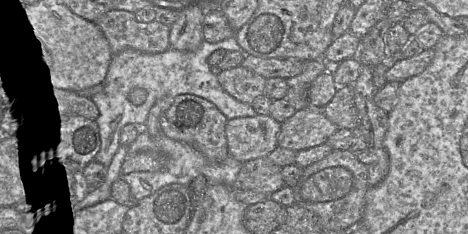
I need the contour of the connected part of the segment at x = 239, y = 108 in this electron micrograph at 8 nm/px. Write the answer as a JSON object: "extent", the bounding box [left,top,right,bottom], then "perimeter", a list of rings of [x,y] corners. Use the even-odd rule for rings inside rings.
{"extent":[91,36,258,168],"perimeter":[[[233,36],[216,43],[204,40],[195,51],[178,51],[169,48],[161,53],[149,54],[126,49],[114,54],[103,81],[103,90],[91,98],[100,112],[96,120],[101,137],[97,162],[108,168],[121,145],[122,128],[127,124],[145,126],[151,107],[161,98],[174,99],[181,94],[196,95],[213,103],[228,120],[258,115],[251,104],[240,102],[229,95],[218,82],[217,76],[212,73],[208,58],[218,49],[237,51],[243,55],[245,53]],[[135,89],[143,89],[147,93],[147,98],[141,105],[134,105],[128,99],[129,93]]]}

